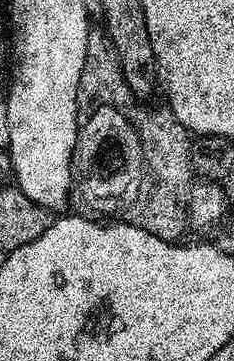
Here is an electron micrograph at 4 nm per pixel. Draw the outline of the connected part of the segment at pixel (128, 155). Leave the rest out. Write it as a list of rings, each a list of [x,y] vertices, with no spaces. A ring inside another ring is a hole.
[[[91,29],[88,36],[88,48],[84,56],[84,68],[80,76],[80,84],[78,85],[78,100],[83,107],[90,106],[90,115],[85,115],[84,121],[78,127],[78,143],[74,145],[74,160],[72,163],[72,181],[70,184],[70,201],[71,207],[75,206],[79,215],[95,220],[117,220],[126,222],[129,226],[140,228],[145,234],[156,236],[165,242],[177,243],[182,233],[187,233],[190,217],[188,216],[188,196],[190,195],[190,187],[196,181],[196,175],[192,168],[192,156],[190,155],[190,143],[192,135],[190,131],[184,128],[184,124],[180,124],[180,120],[176,120],[176,116],[171,114],[169,109],[149,110],[146,104],[139,104],[133,92],[128,88],[128,84],[122,75],[120,68],[120,60],[116,48],[112,48],[112,40],[106,35],[105,29]]]

